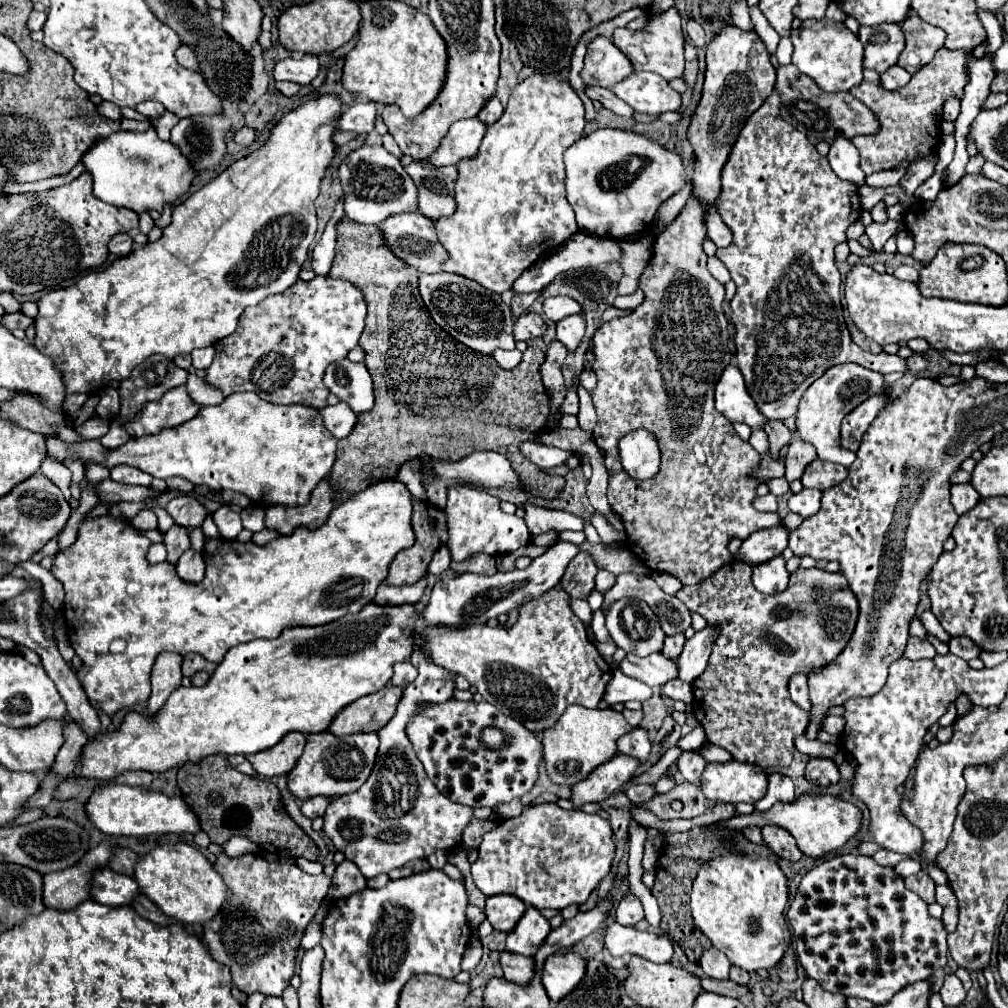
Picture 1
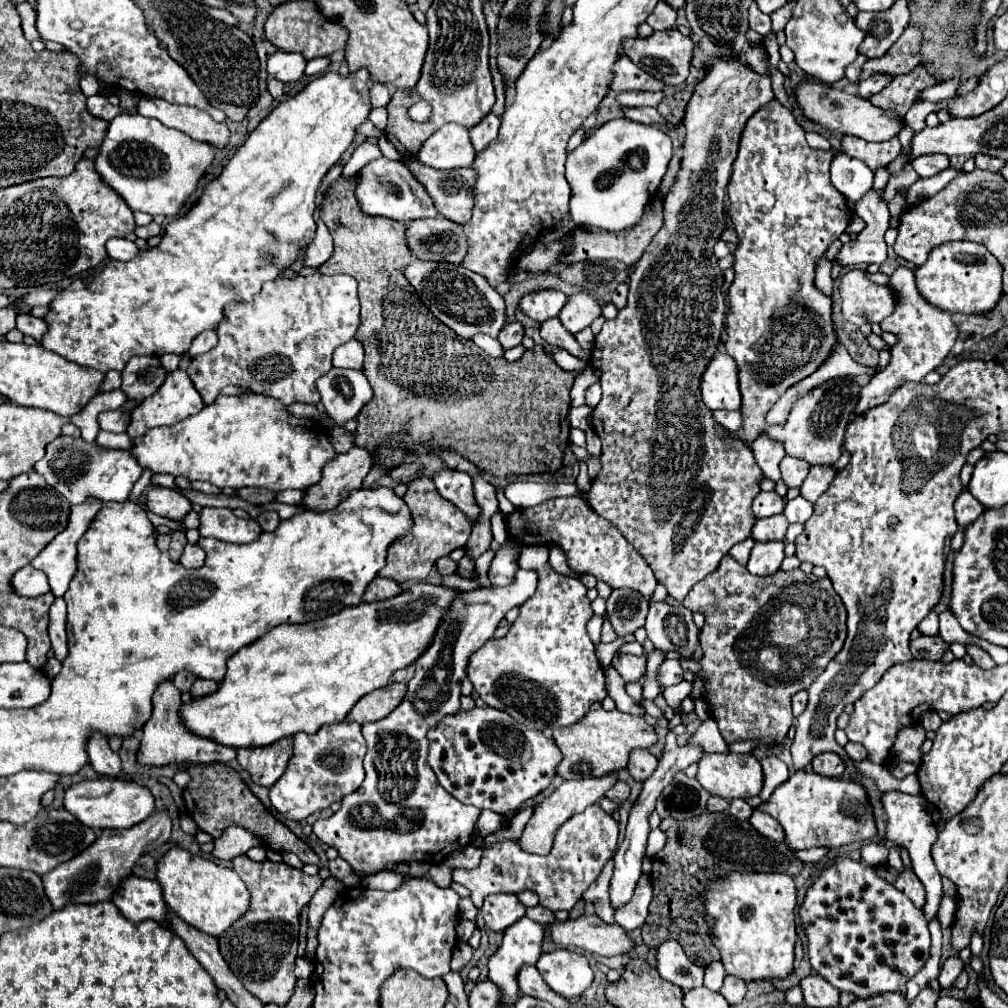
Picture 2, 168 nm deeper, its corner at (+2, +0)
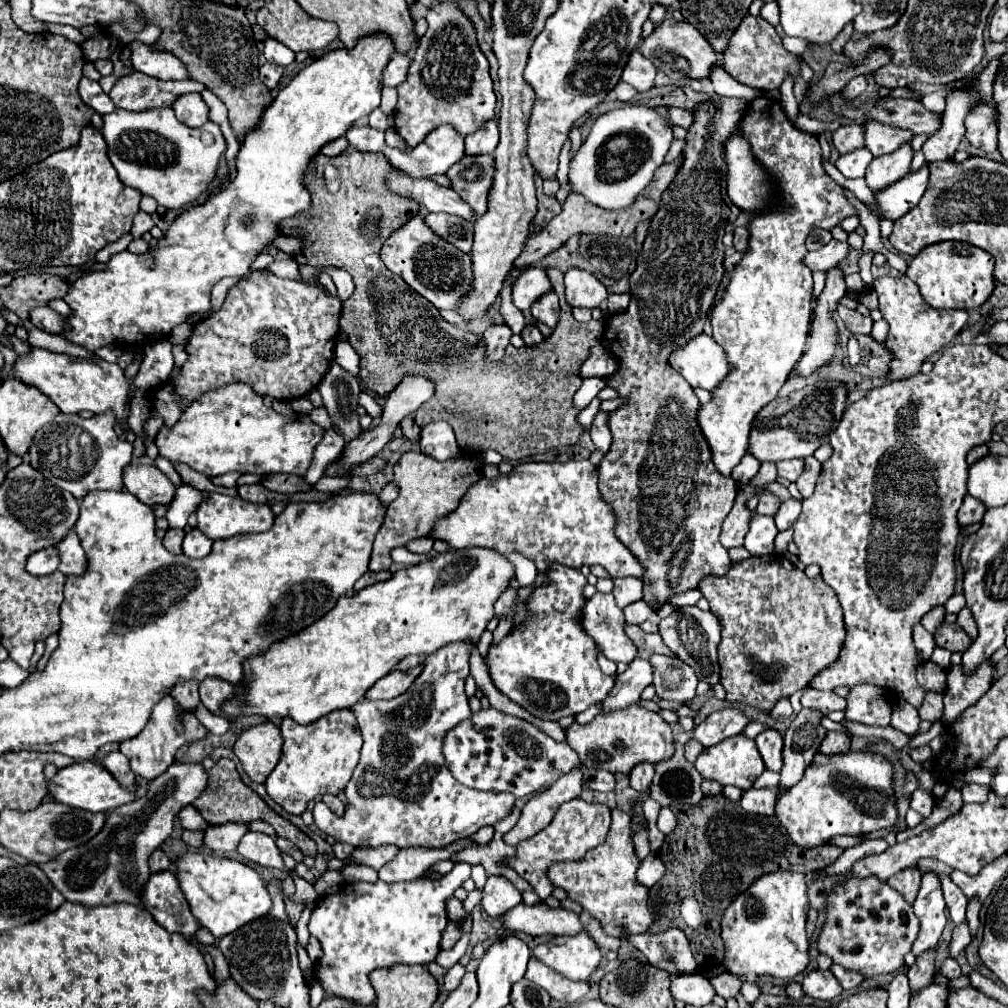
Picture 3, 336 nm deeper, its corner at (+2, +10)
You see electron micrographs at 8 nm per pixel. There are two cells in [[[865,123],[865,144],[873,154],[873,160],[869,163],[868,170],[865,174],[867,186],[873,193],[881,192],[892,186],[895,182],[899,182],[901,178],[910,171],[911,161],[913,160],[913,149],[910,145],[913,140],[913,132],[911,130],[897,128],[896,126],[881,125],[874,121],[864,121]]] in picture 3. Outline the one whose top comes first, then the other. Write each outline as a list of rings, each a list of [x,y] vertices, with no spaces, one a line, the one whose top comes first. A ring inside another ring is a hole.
[[[874,121],[865,123],[865,144],[873,157],[885,156],[897,151],[901,146],[910,144],[913,140],[911,130],[897,128],[896,126],[881,125]]]
[[[906,144],[891,154],[873,158],[864,177],[873,193],[889,188],[909,173],[914,155],[911,148]]]

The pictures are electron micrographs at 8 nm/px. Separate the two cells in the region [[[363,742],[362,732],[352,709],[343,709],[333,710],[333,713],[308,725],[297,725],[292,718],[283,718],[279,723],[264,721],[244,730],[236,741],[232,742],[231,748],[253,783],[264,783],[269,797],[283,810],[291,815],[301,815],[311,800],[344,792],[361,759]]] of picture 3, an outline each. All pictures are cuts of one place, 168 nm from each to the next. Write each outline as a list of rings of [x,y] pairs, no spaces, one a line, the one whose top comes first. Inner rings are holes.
[[[352,709],[333,710],[308,725],[297,725],[292,718],[283,718],[279,728],[284,740],[282,752],[277,766],[264,782],[273,801],[289,814],[301,815],[311,800],[344,792],[361,759],[364,742]]]
[[[264,721],[244,730],[231,748],[253,783],[264,783],[277,766],[284,740],[279,723]]]

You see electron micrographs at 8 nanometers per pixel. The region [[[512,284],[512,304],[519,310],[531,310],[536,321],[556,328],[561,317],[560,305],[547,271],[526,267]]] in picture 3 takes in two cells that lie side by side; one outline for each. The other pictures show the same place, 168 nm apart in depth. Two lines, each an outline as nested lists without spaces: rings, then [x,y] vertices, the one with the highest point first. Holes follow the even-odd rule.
[[[526,267],[512,284],[512,304],[519,310],[530,310],[535,302],[553,290],[547,271],[540,267]]]
[[[551,291],[549,294],[545,294],[540,301],[531,306],[530,310],[536,321],[542,322],[549,328],[554,329],[559,323],[561,317],[560,305],[555,292]]]

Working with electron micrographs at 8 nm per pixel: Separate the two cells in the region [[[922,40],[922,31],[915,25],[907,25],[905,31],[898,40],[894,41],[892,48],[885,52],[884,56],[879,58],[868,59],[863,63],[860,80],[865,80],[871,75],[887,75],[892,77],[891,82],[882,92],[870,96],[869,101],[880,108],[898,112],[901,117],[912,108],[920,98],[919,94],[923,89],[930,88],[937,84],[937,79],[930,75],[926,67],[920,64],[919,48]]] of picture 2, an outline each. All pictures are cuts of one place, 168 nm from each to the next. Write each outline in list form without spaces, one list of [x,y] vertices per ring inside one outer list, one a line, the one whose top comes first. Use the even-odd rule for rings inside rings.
[[[907,25],[903,34],[894,41],[892,48],[889,48],[884,56],[868,59],[863,63],[860,80],[871,75],[897,77],[908,74],[920,65],[921,40],[921,29],[915,25]]]
[[[920,64],[908,74],[892,77],[882,92],[870,96],[868,100],[874,106],[896,111],[904,117],[909,108],[912,108],[912,104],[920,98],[921,91],[935,84],[937,79],[929,74],[923,64]]]

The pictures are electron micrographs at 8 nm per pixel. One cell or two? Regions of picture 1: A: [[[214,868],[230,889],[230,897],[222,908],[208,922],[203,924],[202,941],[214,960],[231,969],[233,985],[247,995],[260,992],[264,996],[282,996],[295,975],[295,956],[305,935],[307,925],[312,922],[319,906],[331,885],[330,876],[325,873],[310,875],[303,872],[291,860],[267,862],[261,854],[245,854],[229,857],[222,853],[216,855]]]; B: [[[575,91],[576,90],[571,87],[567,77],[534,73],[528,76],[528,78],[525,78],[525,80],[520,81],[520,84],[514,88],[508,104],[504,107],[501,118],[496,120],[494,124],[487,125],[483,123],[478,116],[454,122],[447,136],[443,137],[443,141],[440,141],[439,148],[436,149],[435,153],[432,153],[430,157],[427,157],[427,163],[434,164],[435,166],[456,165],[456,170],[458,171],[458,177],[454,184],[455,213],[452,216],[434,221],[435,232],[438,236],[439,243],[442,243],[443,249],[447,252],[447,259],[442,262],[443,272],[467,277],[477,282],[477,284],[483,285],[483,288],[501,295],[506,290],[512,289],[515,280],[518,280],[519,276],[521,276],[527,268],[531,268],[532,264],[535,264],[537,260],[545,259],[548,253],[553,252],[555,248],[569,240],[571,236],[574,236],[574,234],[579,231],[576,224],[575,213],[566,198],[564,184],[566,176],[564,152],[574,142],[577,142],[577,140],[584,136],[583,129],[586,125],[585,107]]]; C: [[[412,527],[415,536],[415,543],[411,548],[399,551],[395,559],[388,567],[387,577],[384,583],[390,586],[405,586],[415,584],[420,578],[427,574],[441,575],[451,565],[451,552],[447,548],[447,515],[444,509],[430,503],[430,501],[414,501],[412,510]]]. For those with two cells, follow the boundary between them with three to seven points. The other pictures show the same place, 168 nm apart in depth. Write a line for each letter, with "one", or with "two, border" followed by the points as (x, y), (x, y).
A: one
B: two, border (488, 125), (474, 154), (462, 158), (456, 165)
C: two, border (445, 544), (443, 543), (432, 554), (426, 567), (428, 573)

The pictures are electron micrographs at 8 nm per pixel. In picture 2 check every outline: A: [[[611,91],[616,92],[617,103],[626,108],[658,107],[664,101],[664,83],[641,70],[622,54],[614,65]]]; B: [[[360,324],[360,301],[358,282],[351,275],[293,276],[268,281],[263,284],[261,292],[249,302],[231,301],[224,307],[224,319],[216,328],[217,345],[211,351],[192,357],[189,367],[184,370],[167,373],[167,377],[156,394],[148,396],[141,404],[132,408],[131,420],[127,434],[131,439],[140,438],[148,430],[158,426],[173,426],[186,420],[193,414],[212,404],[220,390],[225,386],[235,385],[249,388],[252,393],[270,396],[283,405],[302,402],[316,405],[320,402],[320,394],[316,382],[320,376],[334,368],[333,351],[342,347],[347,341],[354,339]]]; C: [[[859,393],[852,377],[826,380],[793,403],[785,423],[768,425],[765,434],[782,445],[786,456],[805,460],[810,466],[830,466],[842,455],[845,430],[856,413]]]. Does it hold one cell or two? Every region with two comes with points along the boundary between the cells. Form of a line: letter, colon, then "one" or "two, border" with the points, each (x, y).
A: two, border (662, 91), (625, 90), (616, 93)
B: two, border (186, 370), (188, 378), (206, 404)
C: one

